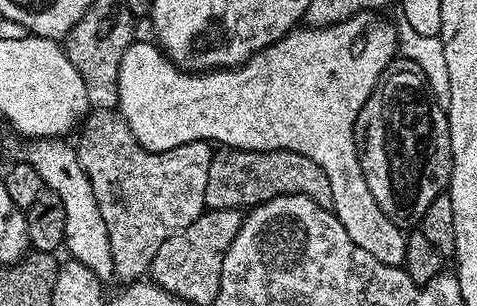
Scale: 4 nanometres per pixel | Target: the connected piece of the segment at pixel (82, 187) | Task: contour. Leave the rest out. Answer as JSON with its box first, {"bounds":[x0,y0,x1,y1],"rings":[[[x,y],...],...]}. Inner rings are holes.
{"bounds":[22,138,114,278],"rings":[[[64,138],[29,139],[25,143],[22,160],[38,170],[45,188],[54,190],[54,194],[58,194],[58,198],[62,198],[66,206],[66,234],[63,247],[68,248],[67,255],[82,262],[97,276],[107,278],[108,275],[113,275],[114,269],[106,234],[106,222],[102,222],[102,214],[98,210],[98,202],[90,186],[90,178],[82,170],[80,159],[76,157],[76,149],[67,142],[68,140]]]}

